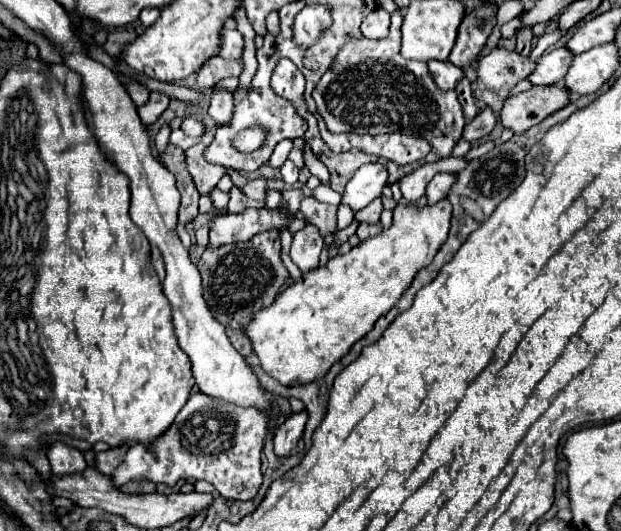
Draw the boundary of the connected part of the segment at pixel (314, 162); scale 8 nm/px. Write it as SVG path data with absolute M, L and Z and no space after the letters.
M309 145L305 147L305 151L303 151L303 155L305 155L305 165L309 167L309 171L323 183L323 185L329 185L329 179L331 179L331 175L329 175L329 171L327 171L327 167L321 163L321 159L309 149Z

